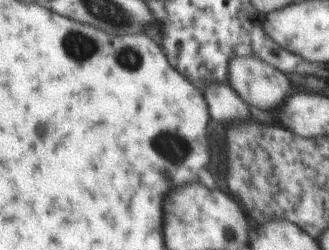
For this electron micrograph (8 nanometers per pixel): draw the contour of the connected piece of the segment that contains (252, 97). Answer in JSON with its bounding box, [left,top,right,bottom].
[228,56,291,110]

